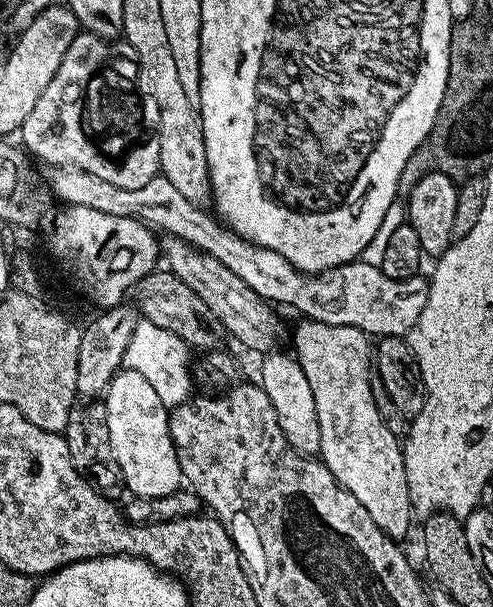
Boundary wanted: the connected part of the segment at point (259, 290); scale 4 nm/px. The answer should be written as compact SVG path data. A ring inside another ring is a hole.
M50 167L48 173L49 194L63 199L63 204L96 209L96 213L112 213L112 217L132 217L155 232L182 239L185 243L192 244L196 250L208 253L216 257L216 261L228 265L228 269L232 269L232 273L236 273L236 277L240 277L240 281L244 281L248 289L255 291L267 303L283 303L284 306L299 311L299 316L315 319L317 323L348 325L371 337L406 337L426 306L428 283L425 278L392 280L373 262L355 261L333 267L331 271L317 273L296 269L288 260L280 257L280 253L267 247L255 247L219 222L209 210L206 212L199 204L188 201L188 197L179 193L172 186L172 181L168 181L168 177L161 173L152 177L152 181L147 181L140 189L120 189L120 185L111 185L109 181L82 171L79 167Z

